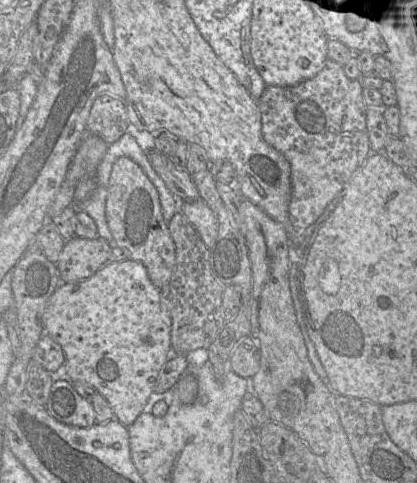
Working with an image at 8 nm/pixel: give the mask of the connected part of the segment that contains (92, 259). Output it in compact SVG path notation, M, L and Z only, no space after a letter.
M74 236L65 242L56 263L59 282L87 279L109 262L112 243L97 237L86 239Z

